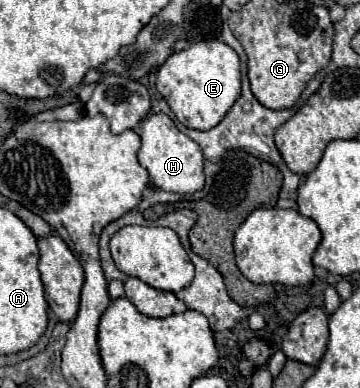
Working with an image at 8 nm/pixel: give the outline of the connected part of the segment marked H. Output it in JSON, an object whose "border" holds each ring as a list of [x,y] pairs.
{"border":[[[151,113],[141,121],[141,149],[139,163],[149,171],[151,181],[163,189],[173,193],[195,193],[205,185],[203,175],[203,155],[201,147],[183,135],[175,123],[165,113]]]}

